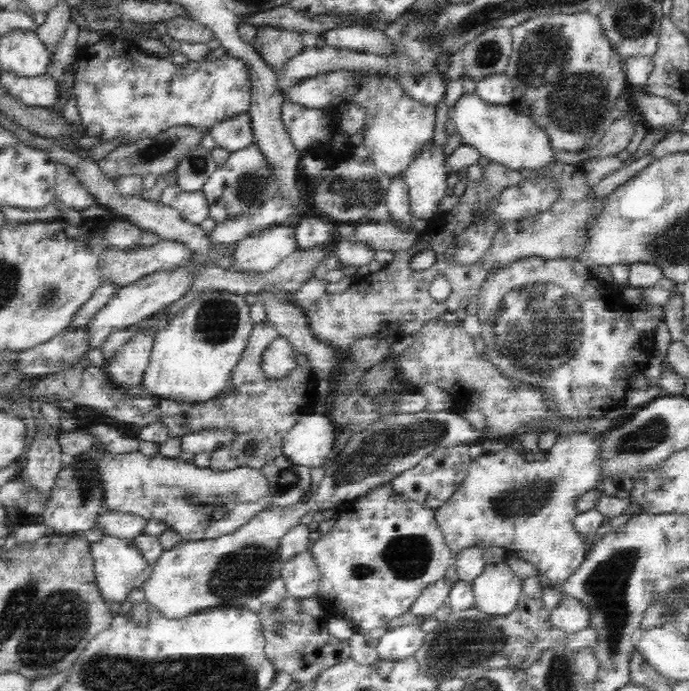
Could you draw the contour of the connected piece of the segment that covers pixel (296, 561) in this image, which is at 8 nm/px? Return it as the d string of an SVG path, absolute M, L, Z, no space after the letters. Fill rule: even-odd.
M309 551L286 559L281 569L282 581L292 598L317 595L321 573Z

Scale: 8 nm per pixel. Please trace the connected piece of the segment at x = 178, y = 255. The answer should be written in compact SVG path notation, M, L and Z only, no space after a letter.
M160 238L150 246L142 246L132 252L118 250L106 256L108 279L134 282L157 270L169 269L189 259L191 248L178 239Z

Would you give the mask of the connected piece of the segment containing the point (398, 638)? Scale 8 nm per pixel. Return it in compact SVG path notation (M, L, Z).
M413 625L383 631L375 639L379 658L393 661L412 658L424 646L426 636L420 627Z

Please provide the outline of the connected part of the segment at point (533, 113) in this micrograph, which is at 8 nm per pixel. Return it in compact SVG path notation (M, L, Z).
M594 10L574 14L540 14L510 27L511 53L503 74L513 85L511 106L530 118L538 129L546 132L552 150L576 150L582 147L595 133L606 130L610 124L608 115L616 107L616 98L627 82L621 57L610 46Z

